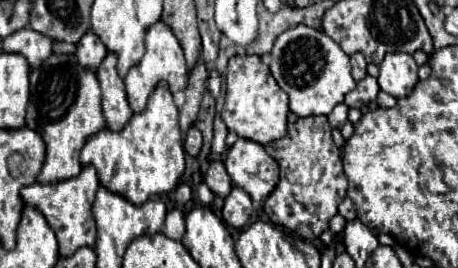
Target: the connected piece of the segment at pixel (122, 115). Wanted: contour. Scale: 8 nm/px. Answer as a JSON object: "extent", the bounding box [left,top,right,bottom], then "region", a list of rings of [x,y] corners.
{"extent":[97,52,133,128],"region":[[[109,52],[101,66],[97,68],[97,78],[103,92],[103,116],[111,128],[123,128],[127,116],[133,116],[133,110],[127,100],[123,78],[115,70],[117,54]]]}

